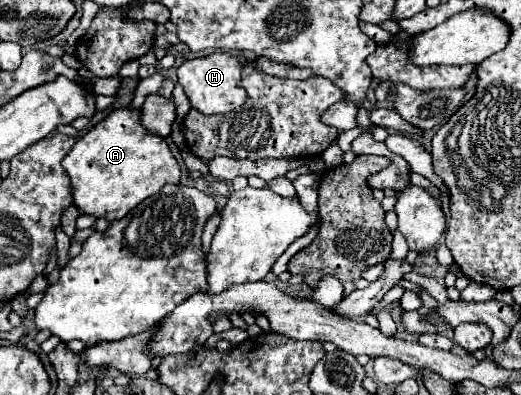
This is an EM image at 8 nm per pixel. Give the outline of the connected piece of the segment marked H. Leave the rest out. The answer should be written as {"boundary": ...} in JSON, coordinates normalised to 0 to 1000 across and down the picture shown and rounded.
{"boundary":[[[409,132],[390,147],[359,152],[344,167],[344,213],[367,253],[367,268],[390,289],[440,289],[474,253],[474,233],[463,223],[463,152],[443,132]]]}

